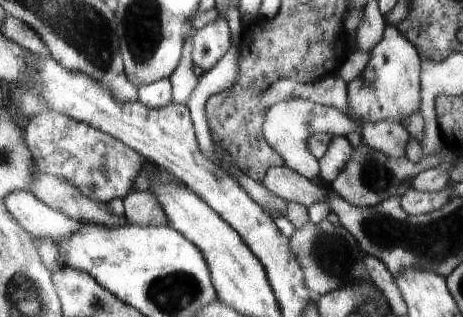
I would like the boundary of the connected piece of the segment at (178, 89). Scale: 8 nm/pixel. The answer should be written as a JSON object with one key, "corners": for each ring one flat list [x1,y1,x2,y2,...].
{"corners":[[194,29,194,32,191,32,190,38,184,41,180,62,178,62,178,66,176,66,174,72,169,76,173,84,172,102,181,105,187,104,187,101,192,96,193,90,199,83,199,78,196,77,193,71,192,48,194,34,196,34,196,29]]}

